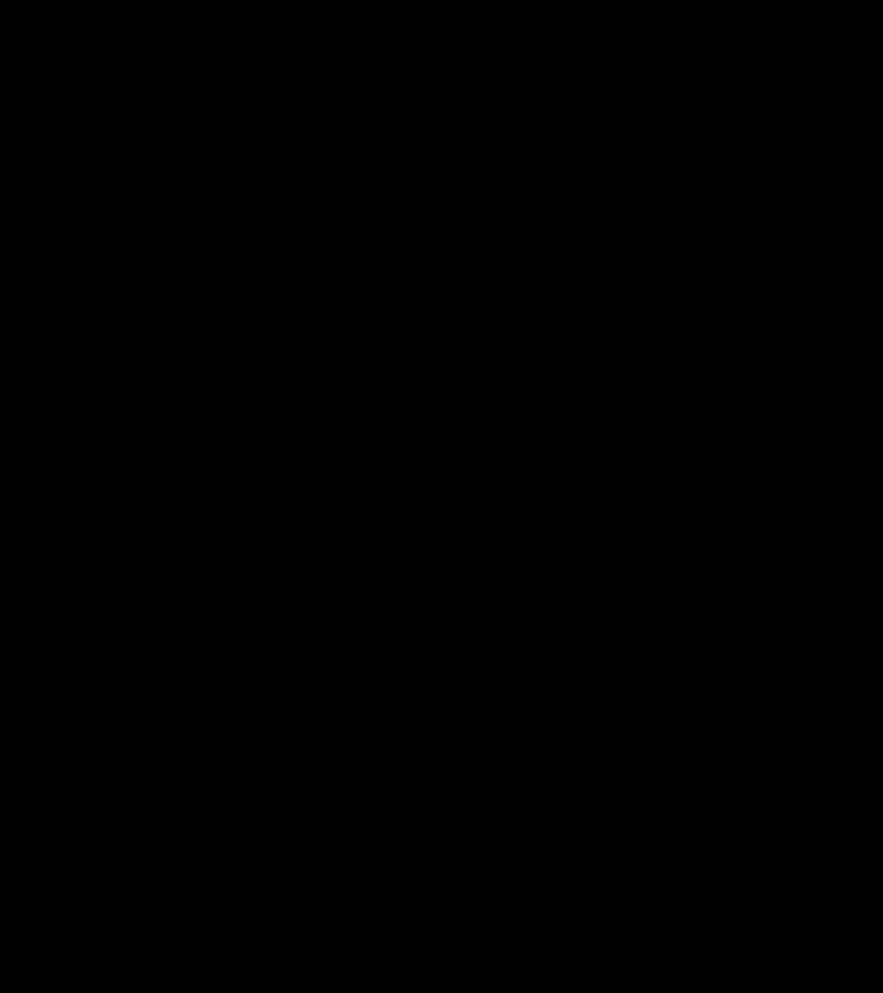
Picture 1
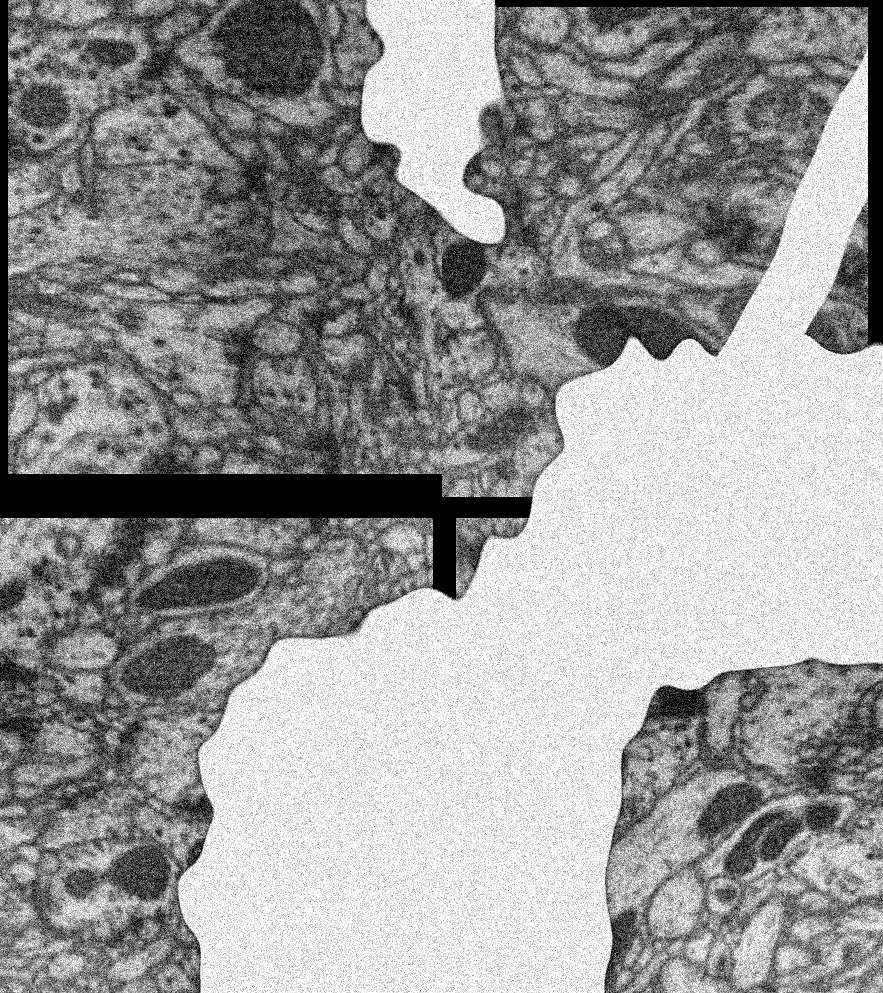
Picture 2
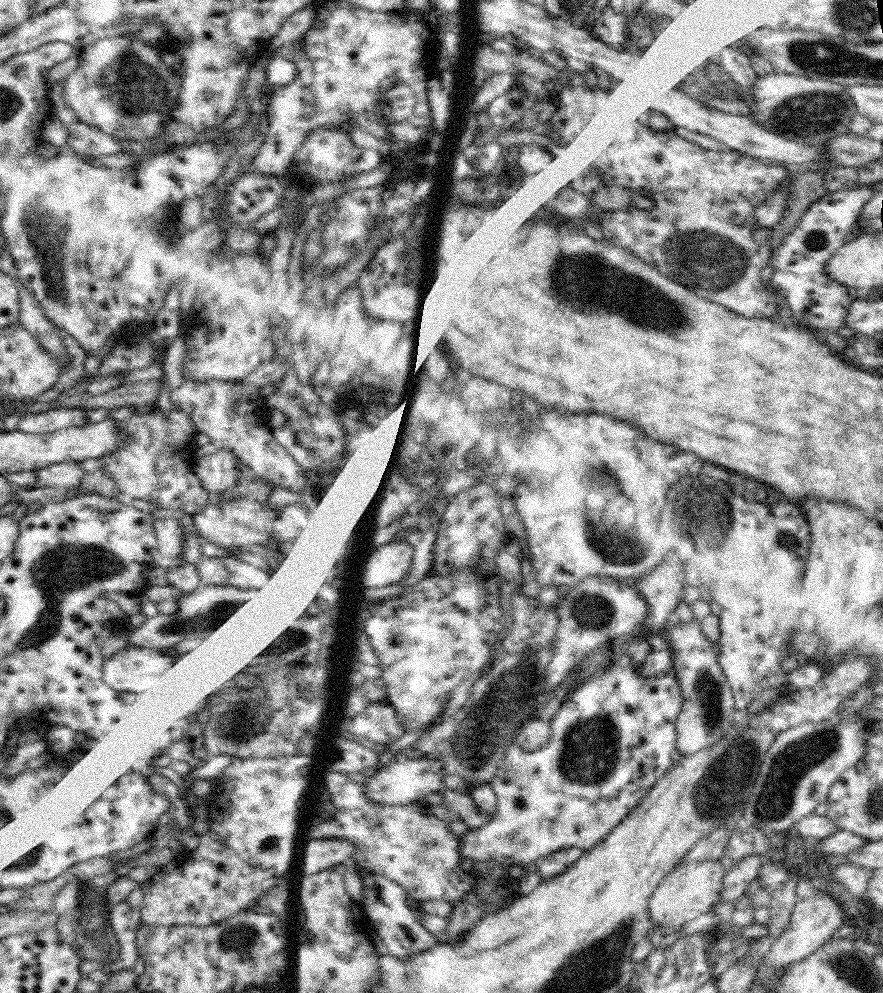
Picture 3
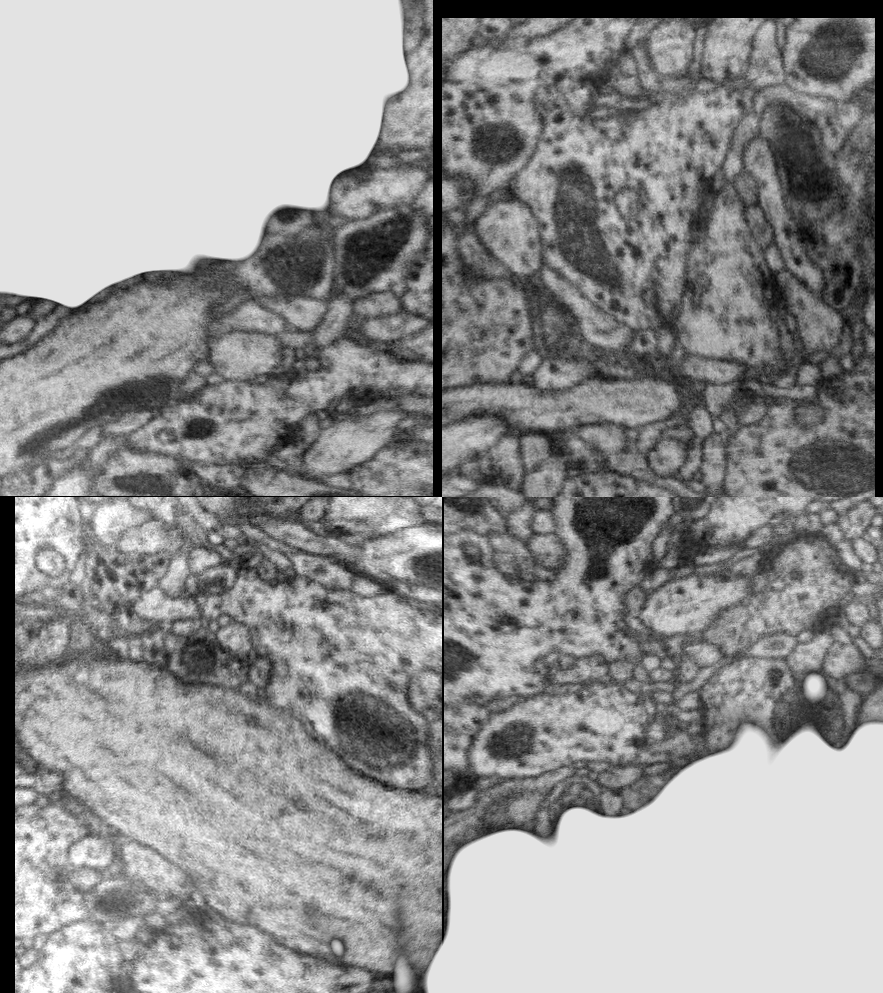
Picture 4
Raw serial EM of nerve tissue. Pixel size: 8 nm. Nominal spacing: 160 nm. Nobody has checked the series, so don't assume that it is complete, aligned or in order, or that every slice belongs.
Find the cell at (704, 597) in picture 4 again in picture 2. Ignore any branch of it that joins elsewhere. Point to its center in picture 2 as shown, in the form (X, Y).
(91, 650)

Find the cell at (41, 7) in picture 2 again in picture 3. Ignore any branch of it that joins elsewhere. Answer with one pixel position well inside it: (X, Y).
(220, 14)

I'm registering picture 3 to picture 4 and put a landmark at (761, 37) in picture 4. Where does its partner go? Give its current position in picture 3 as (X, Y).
(234, 92)

